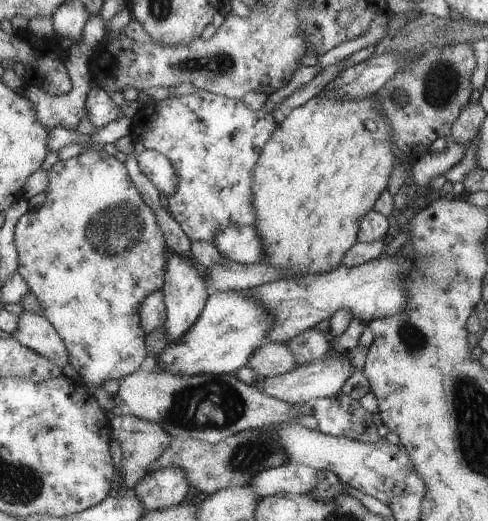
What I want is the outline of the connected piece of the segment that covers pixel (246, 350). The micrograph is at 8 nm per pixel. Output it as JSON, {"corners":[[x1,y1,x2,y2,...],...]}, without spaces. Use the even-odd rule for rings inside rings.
{"corners":[[213,291,198,320,179,341,169,341,154,364,162,372,183,377,220,376,246,367,249,356,265,342,273,317,258,301,244,291]]}

